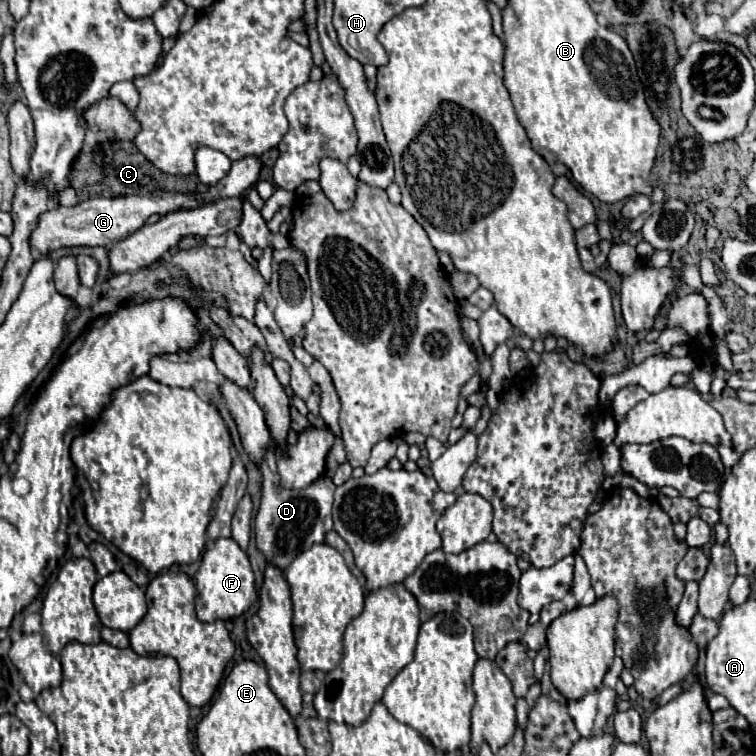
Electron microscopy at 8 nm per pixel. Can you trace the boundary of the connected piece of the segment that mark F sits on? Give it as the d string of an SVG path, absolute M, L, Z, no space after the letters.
M216 539L202 557L200 569L196 573L196 615L200 621L212 623L216 619L228 621L254 605L256 589L254 589L254 573L246 553L232 539Z

